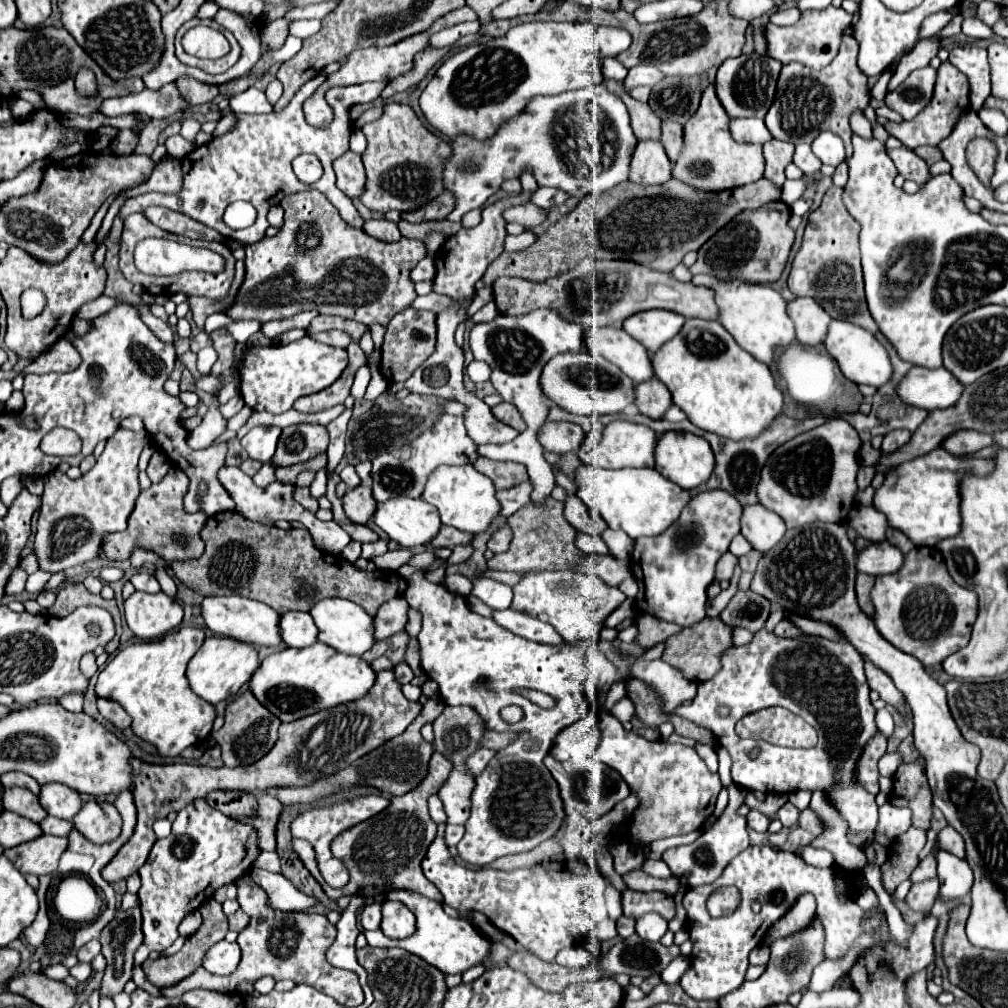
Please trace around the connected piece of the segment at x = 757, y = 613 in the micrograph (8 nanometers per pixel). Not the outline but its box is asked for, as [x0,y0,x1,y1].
[720,591,770,633]

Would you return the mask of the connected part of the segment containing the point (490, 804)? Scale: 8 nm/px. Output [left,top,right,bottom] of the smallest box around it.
[404,573,604,867]

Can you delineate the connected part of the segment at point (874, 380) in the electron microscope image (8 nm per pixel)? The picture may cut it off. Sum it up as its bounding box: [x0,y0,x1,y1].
[824,319,892,387]

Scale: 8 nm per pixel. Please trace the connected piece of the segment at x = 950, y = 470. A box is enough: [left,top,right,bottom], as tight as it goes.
[872,449,992,547]

